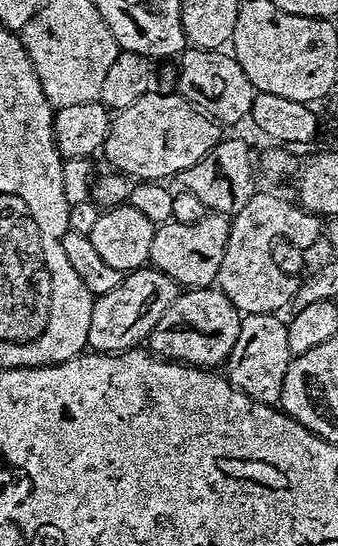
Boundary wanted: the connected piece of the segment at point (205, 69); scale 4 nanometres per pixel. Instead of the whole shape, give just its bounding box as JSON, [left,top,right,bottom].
[178,47,255,125]

